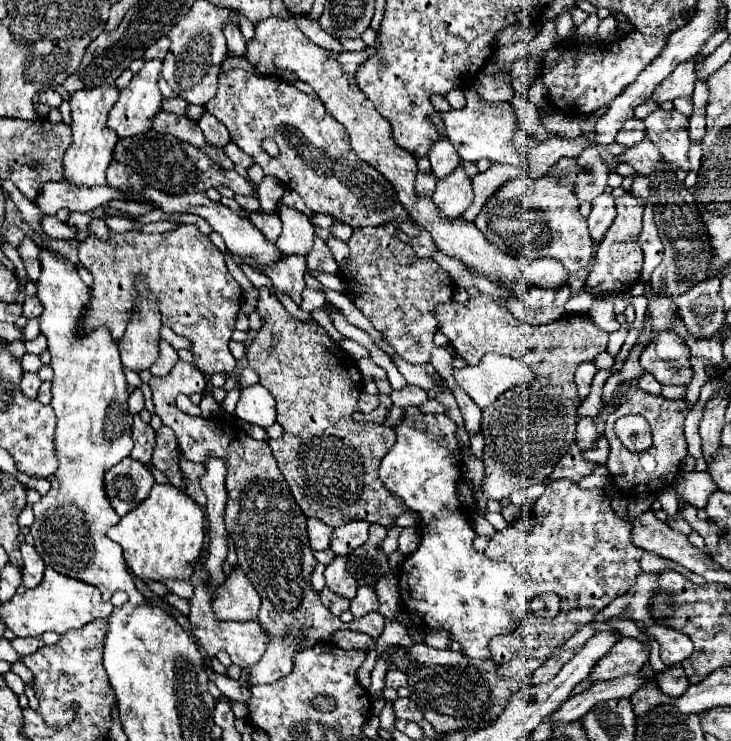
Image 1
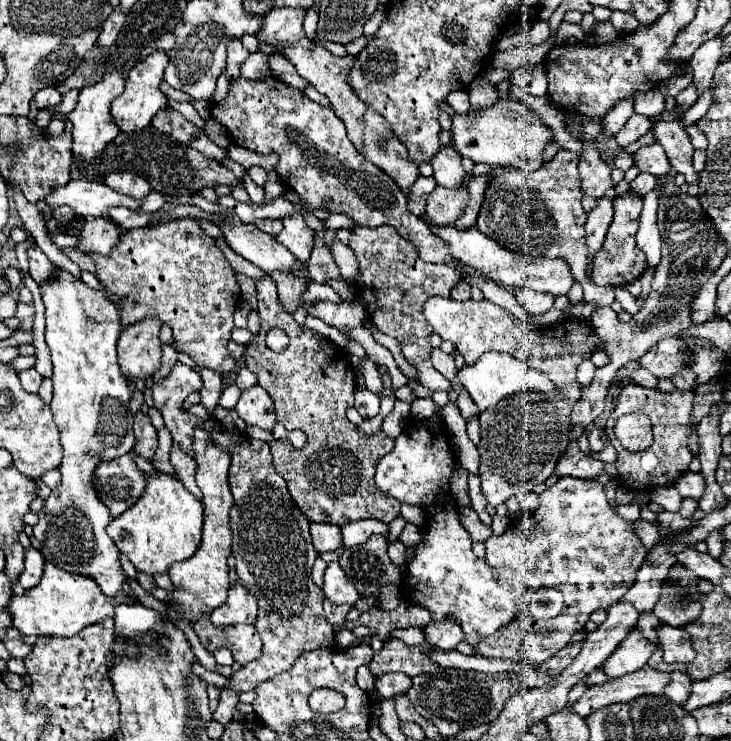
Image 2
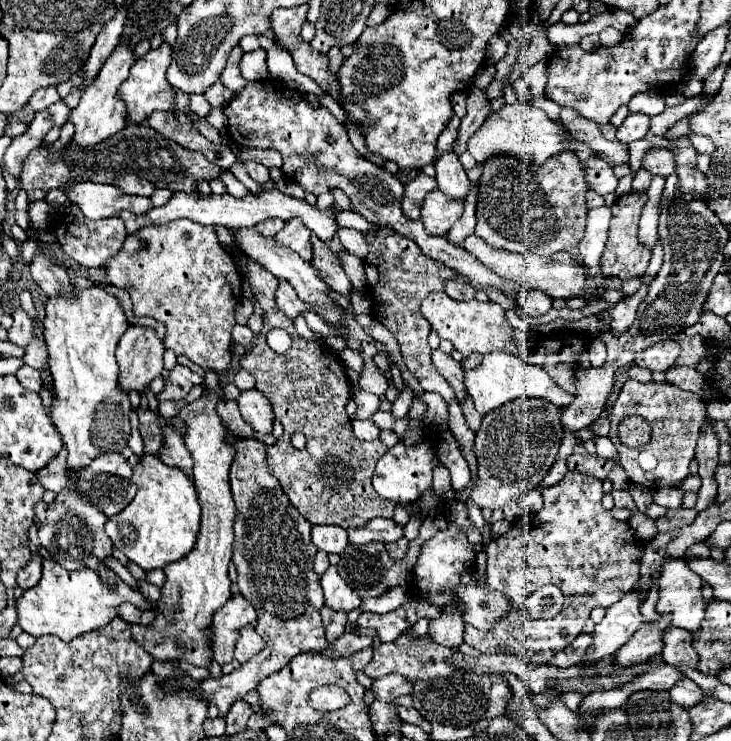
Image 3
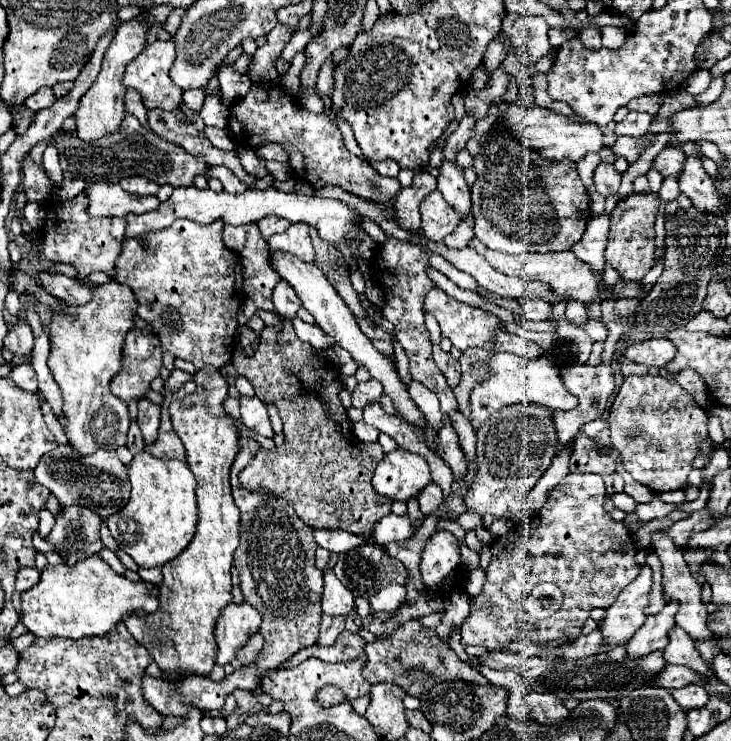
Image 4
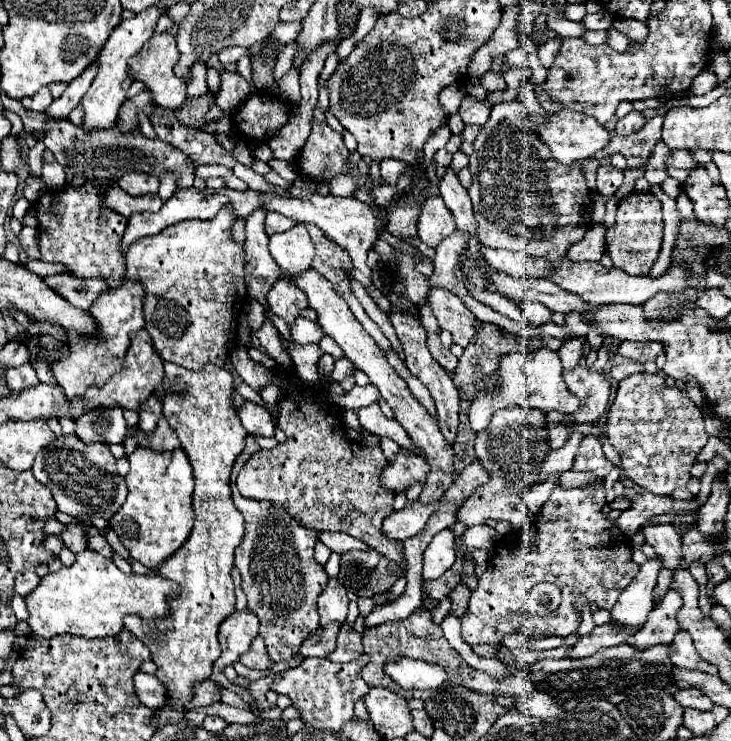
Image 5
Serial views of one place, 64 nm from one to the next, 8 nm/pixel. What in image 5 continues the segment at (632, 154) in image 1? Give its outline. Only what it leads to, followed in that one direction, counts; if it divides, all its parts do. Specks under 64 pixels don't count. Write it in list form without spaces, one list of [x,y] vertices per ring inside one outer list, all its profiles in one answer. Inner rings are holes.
[[[670,150],[664,164],[666,164],[668,176],[684,182],[688,178],[688,172],[692,172],[692,166],[696,162],[692,160],[692,154],[688,150]]]

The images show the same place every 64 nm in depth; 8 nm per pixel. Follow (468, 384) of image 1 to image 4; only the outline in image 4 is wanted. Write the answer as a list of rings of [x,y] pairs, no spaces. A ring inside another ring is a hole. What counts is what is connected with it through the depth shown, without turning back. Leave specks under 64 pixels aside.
[[[498,352],[488,360],[490,376],[478,382],[472,388],[472,426],[478,428],[488,420],[488,416],[504,406],[518,404],[518,402],[538,402],[554,410],[570,410],[578,404],[578,398],[570,394],[558,374],[558,368],[550,362],[550,358],[540,356],[536,360],[526,360],[518,354],[508,354],[508,352]]]

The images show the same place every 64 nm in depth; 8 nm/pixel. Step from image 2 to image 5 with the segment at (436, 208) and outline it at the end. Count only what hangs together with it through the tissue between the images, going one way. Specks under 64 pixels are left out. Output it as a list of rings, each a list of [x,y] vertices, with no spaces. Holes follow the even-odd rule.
[[[430,196],[422,204],[422,214],[418,218],[418,236],[424,244],[436,248],[446,236],[456,230],[452,212],[446,208],[440,196]]]

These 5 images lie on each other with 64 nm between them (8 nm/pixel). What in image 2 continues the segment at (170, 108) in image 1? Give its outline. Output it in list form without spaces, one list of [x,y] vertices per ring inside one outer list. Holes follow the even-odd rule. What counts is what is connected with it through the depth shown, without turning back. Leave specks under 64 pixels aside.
[[[168,100],[168,108],[180,112],[187,120],[192,122],[195,126],[198,126],[201,130],[204,130],[205,121],[198,116],[191,102],[176,102],[176,100]]]

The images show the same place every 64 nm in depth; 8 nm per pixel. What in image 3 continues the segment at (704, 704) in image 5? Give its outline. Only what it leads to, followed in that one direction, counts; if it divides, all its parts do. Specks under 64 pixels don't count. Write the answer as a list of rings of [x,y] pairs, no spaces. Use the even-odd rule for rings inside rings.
[[[680,678],[670,690],[668,690],[672,702],[684,706],[684,708],[692,708],[694,704],[700,702],[700,688],[696,686],[696,682],[692,682],[690,678]]]

